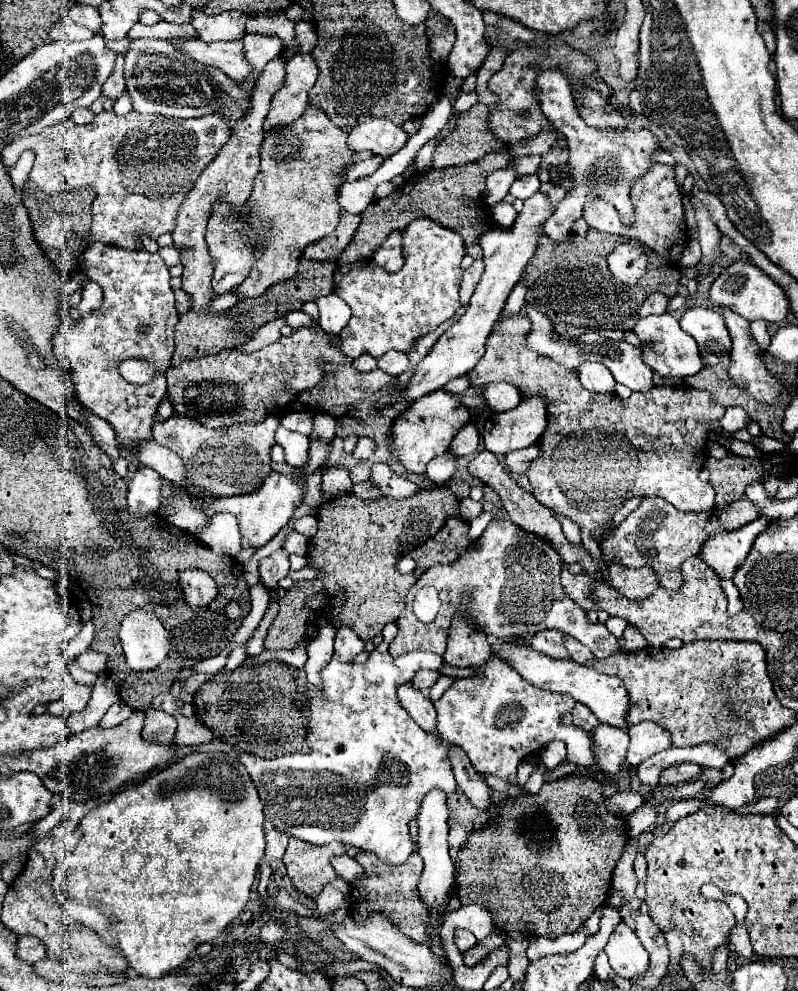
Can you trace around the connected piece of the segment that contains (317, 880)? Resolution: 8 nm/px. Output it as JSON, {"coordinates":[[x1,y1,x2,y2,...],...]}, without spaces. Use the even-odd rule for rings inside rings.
{"coordinates":[[290,837,284,863,292,887,298,893,314,899,326,883,332,883,334,879,340,877,332,867,332,857,346,855,346,851,348,851,346,843,330,843,318,847]]}

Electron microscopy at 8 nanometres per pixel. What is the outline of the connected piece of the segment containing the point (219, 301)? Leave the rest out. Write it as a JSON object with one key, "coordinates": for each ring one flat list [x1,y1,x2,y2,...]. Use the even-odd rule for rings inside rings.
{"coordinates":[[234,293,220,295,220,297,216,297,216,299,214,299,214,303,210,305,208,315,216,315,216,313,220,313,220,311,226,311,226,309,230,309,232,305,236,305,238,301,240,301,240,299,238,299,238,295,234,295]]}

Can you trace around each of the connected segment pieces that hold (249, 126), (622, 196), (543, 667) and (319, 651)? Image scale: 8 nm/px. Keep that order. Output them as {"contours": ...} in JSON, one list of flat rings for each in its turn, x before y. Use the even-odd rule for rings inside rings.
{"contours":[[[282,57,272,59,268,63,266,71,260,75,260,83,254,87,250,111,244,115,244,119,240,119,240,121,236,121,232,125,232,137,220,149,220,153,210,163,210,167,206,167,200,173,200,179,194,183,192,191,186,195,184,203,180,205,178,223,176,223,176,229,174,229,172,235,174,235,174,247,180,251,180,261,182,261,182,267,184,267,182,291,190,295,192,311,200,313,216,297,214,291,212,291,212,285,210,285,210,279,212,279,212,257,210,257,206,241,204,241,208,215,210,215,210,211,214,207,214,201,228,201,236,209,240,209,246,203,246,199,250,197,252,183,254,183,254,177,256,177,258,165,260,165,260,145,264,141,262,123,264,123,266,115,268,115,270,99,272,99,274,91,278,91,282,87,282,83,284,83,284,75,286,75,284,59]],[[542,69,536,79,536,87,540,93,540,107,542,113,550,119,550,125,558,129,568,139,570,159,568,165,572,169,572,175,576,179,576,187,566,193,566,197,558,203,556,213,546,223,546,235,552,241,562,241,568,233,572,223,582,217,582,209,592,199,604,199,610,201,618,211,626,225,632,223,634,207,630,203,630,183,636,181,646,169,652,165,650,155,652,151,660,149,658,139,648,131,628,131,628,129,592,129,586,127,582,117,576,113,572,89,566,81,566,77,558,69],[652,145,652,151,646,151,646,147]],[[494,641,492,655,498,655,504,663,508,663,514,671,518,671,524,681,532,683,534,687,544,689,544,691,554,691,554,693,568,693,576,701,588,705,602,723,608,723,614,727,626,727,626,711,630,707,630,701,628,701,628,691,622,679,613,675,602,675,570,659,552,659,544,653,534,651,532,647,520,647,510,641]],[[322,621,318,637,312,639,308,645,308,661,306,661,304,669,308,675,308,683,316,689,318,689,318,683,322,683,320,681,322,667,326,667,326,663,330,663,330,659,332,659,334,637,336,637,336,627,332,623]]]}

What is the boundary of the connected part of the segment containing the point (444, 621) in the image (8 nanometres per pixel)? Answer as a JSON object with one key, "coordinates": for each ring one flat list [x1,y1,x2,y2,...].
{"coordinates":[[496,519,488,525,488,529,482,533,482,537,472,541,470,547,454,563,434,565,434,567,426,569,426,573,416,581,416,585,414,585,416,589,424,587,424,583,426,583,426,585,432,585,440,591,440,601,442,601,440,613,432,623,422,623,412,613,412,603,408,603,408,597,406,597,406,607,400,613,400,617,396,619,398,635,392,639,388,653,392,657,400,657,400,655,410,653,410,651,430,651,436,655,444,655,446,633,450,631,452,619,458,613,462,599,468,599,470,601,468,617,472,619,474,627,486,635,496,635,498,639,512,639,512,637,528,637,528,635,534,635,534,633,544,631,544,629,558,629,566,635,574,635,574,639,582,641,598,659,610,657,618,649,618,639,604,625,590,623,586,619,586,613,564,593,562,583,560,583,560,567,562,567,560,555,550,545,546,545,540,537,522,531,512,521]]}

